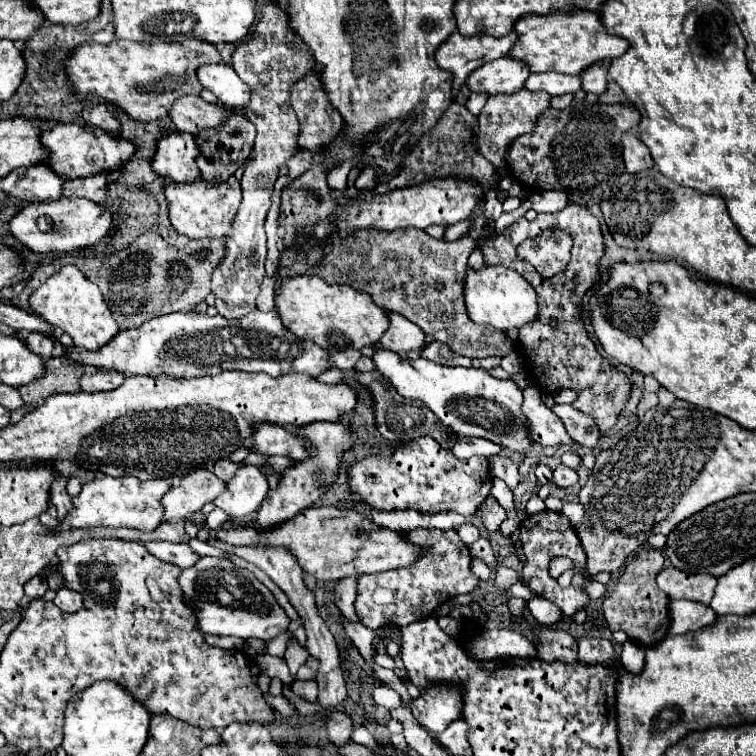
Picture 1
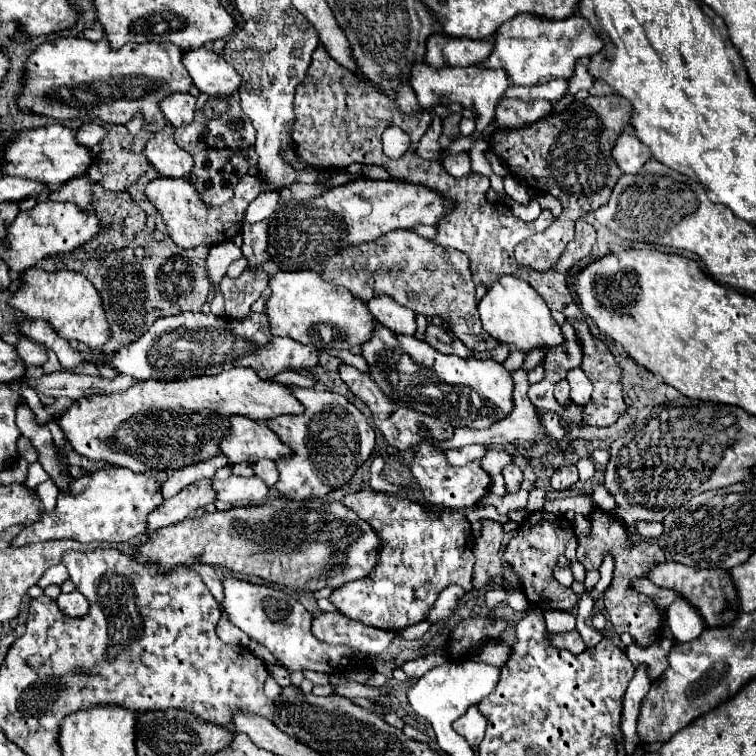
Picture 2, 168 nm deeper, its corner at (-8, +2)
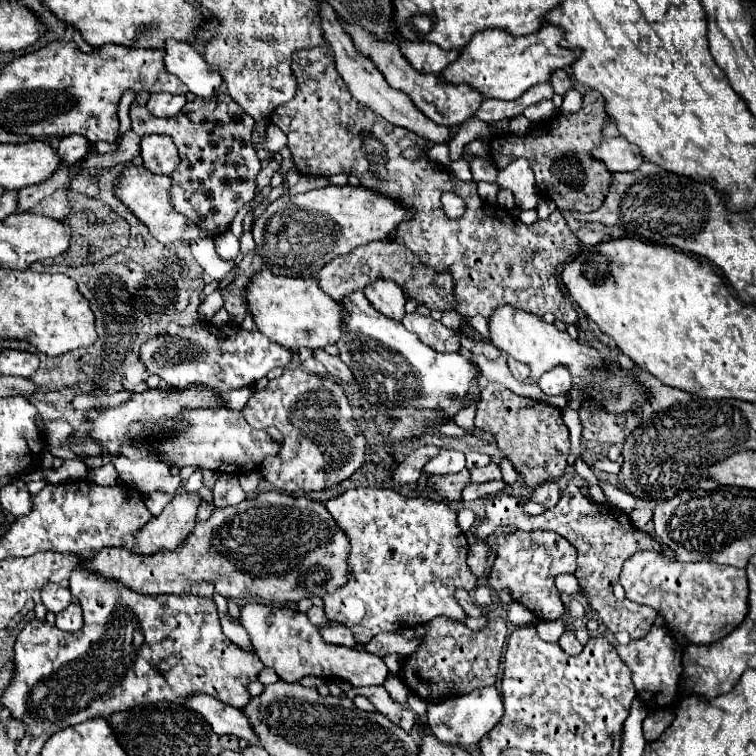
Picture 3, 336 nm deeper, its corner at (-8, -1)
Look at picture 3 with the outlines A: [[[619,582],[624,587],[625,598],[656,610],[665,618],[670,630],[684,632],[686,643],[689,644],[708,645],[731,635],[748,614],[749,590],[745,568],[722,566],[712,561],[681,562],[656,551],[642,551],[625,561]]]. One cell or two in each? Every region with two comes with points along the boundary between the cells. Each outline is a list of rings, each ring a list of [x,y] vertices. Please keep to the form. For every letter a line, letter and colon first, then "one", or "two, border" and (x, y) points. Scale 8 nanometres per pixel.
A: one

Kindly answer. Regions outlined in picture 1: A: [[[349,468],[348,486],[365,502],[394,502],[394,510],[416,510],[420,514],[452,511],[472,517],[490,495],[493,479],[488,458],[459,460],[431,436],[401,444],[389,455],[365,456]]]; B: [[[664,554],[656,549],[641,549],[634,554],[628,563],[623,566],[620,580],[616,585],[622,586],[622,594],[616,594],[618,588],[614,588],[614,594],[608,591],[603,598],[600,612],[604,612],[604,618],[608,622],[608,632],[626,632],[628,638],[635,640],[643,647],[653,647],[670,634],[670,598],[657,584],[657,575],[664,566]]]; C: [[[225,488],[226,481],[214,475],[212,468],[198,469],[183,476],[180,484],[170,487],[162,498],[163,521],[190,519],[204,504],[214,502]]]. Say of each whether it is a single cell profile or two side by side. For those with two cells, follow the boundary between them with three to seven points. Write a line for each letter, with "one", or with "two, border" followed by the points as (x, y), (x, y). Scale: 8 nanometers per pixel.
A: one
B: one
C: one

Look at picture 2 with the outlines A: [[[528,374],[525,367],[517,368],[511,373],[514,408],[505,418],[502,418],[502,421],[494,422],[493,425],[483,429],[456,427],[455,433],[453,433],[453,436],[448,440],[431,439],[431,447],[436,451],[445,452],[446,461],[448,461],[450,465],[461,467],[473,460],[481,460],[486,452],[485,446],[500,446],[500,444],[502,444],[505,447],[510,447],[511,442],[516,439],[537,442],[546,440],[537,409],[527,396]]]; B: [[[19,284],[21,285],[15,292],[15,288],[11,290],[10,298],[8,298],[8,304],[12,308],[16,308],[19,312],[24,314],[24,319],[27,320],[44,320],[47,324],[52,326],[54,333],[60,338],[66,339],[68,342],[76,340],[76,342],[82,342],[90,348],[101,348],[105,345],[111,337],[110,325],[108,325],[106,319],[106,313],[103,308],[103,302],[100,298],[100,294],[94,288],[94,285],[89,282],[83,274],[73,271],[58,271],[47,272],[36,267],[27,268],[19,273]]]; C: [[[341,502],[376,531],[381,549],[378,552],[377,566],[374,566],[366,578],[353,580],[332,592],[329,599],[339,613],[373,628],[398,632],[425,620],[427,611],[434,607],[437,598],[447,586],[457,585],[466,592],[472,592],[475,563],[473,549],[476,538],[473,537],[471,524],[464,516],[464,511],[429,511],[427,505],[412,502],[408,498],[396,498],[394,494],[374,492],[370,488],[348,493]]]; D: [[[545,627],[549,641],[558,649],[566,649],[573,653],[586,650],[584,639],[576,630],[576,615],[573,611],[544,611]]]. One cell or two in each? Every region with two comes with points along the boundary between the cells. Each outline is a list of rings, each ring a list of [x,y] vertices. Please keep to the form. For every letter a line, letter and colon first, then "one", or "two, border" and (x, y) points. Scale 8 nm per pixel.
A: two, border (484, 446), (472, 443), (449, 449), (445, 453)
B: one
C: one
D: two, border (575, 629), (562, 633), (552, 633), (548, 636)

